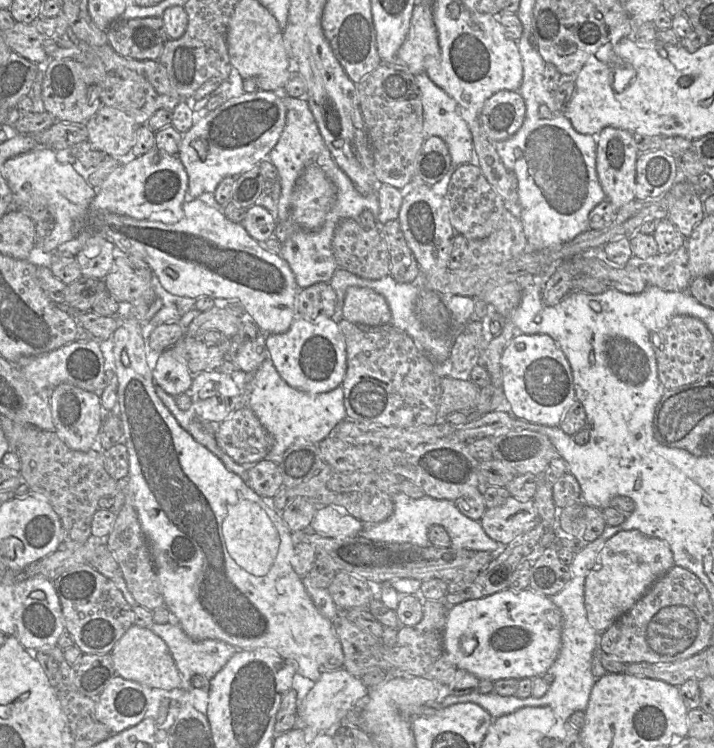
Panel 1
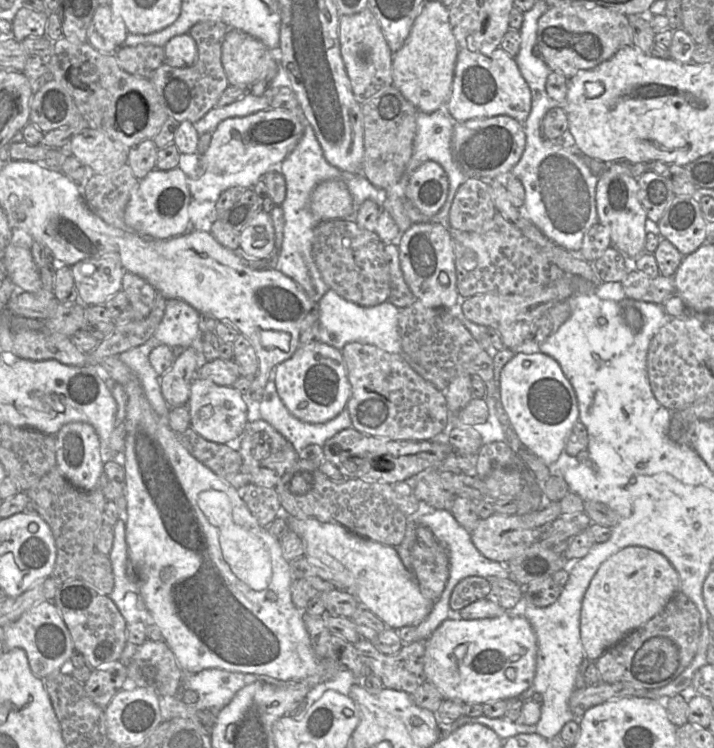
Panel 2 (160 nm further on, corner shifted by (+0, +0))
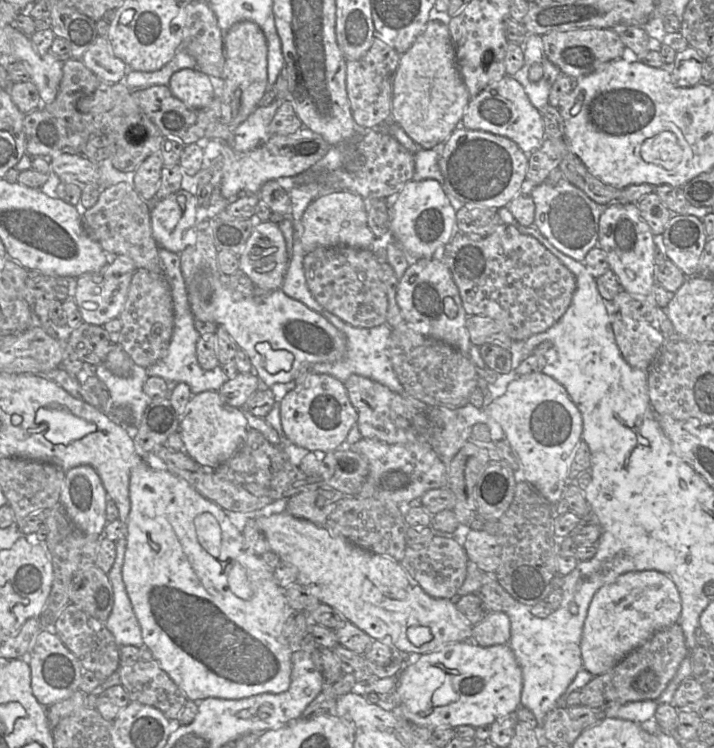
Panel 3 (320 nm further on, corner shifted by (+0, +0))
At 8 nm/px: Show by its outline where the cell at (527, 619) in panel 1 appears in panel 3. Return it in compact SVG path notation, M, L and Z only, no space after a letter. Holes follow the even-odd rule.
M470 640L450 643L438 651L422 654L418 659L414 659L399 674L392 693L392 700L381 698L376 704L396 711L409 722L429 728L431 731L440 727L455 729L461 725L485 729L495 721L515 714L515 711L521 706L522 685L522 671L509 643L481 647Z

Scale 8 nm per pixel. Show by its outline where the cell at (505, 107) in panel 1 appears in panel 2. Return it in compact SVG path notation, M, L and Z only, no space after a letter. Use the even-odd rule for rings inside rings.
M508 115L474 118L463 122L456 122L451 140L453 160L466 178L475 178L490 183L496 177L510 173L520 160L526 144L524 124Z

